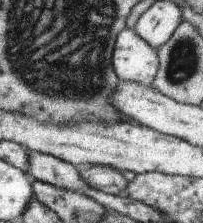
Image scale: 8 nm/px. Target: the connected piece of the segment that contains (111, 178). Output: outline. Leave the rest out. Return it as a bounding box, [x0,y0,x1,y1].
[78,165,129,195]

